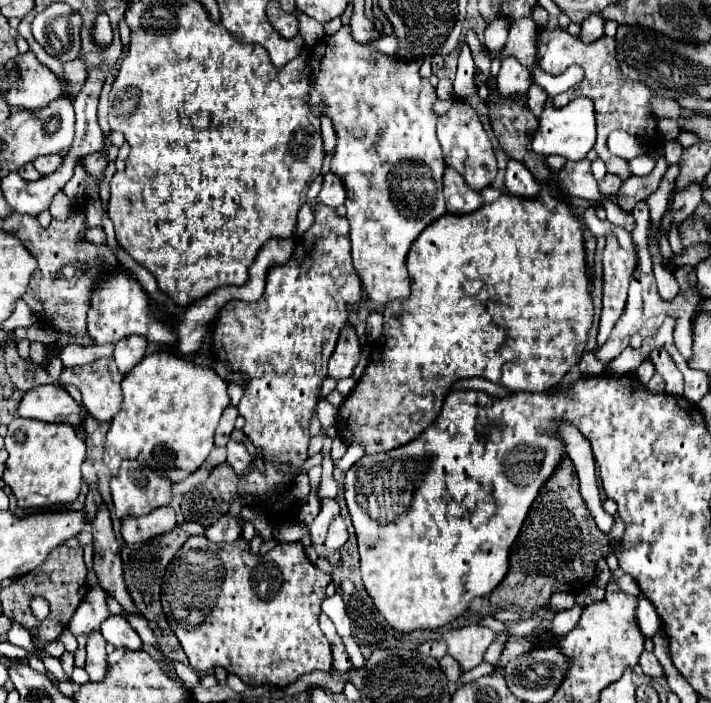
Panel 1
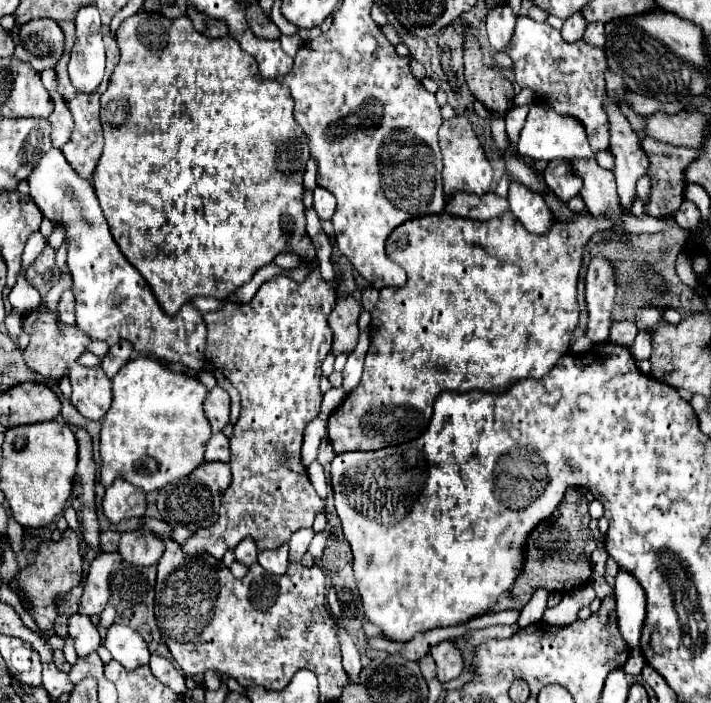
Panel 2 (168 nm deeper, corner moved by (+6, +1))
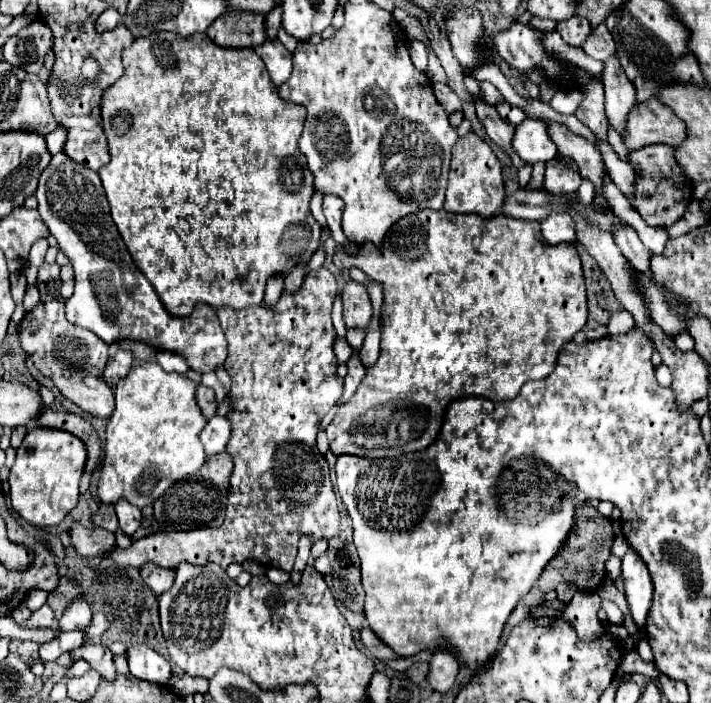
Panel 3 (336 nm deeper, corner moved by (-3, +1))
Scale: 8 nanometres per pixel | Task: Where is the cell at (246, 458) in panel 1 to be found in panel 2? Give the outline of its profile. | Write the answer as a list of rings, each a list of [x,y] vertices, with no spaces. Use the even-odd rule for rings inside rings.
[[[222,431],[212,433],[212,435],[210,435],[210,439],[206,441],[204,459],[206,459],[206,461],[228,461],[228,459],[230,459],[230,445],[228,445],[228,437],[226,437]]]

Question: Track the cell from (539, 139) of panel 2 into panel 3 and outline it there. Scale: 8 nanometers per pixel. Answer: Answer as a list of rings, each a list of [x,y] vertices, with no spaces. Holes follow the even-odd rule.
[[[525,119],[513,137],[513,149],[527,163],[549,161],[557,155],[557,145],[549,139],[547,123],[541,119]]]

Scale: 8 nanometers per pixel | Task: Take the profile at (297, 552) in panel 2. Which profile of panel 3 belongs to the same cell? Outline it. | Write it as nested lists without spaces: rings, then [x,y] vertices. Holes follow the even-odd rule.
[[[303,535],[301,537],[301,543],[299,543],[299,553],[297,553],[297,561],[295,561],[295,567],[291,571],[291,581],[297,583],[301,579],[301,571],[305,569],[307,565],[307,559],[311,555],[311,547],[313,547],[313,539],[309,535]]]

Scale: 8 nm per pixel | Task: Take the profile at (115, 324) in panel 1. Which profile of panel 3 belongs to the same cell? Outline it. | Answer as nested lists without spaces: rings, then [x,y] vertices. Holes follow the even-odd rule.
[[[57,153],[41,173],[35,197],[39,201],[37,211],[41,219],[75,269],[75,293],[65,301],[67,319],[73,325],[93,331],[107,345],[133,339],[173,351],[183,355],[197,373],[215,371],[215,367],[225,361],[227,341],[213,307],[201,303],[187,319],[177,319],[165,311],[153,285],[131,259],[111,219],[109,203],[95,171],[73,163],[65,153]]]

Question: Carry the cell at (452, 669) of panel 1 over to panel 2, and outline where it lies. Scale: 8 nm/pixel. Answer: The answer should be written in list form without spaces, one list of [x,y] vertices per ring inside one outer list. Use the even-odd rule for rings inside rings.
[[[426,655],[424,659],[420,659],[420,661],[418,661],[418,665],[420,665],[422,677],[424,677],[426,681],[434,679],[434,671],[436,671],[436,663],[432,663],[432,657],[430,657],[430,655]]]

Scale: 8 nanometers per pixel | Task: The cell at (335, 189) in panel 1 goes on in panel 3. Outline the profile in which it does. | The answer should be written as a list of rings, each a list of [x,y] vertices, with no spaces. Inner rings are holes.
[[[325,195],[323,197],[323,213],[325,213],[325,219],[327,219],[327,225],[333,233],[333,239],[337,243],[345,243],[345,235],[341,231],[341,211],[343,211],[343,201],[337,199],[335,195]]]

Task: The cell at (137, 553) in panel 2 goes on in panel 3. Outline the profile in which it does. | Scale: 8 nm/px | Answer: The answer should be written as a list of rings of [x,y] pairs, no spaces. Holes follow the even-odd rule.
[[[145,563],[141,567],[141,577],[143,581],[157,593],[161,595],[163,591],[167,591],[173,585],[175,579],[175,571],[163,567],[157,567],[155,563]]]

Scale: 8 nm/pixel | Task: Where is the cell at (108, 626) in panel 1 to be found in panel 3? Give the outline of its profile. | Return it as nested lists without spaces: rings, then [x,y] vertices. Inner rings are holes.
[[[145,643],[129,645],[125,655],[127,655],[127,661],[129,661],[129,671],[135,677],[141,677],[145,681],[153,681],[153,683],[159,683],[159,685],[167,685],[167,681],[173,675],[169,661]]]

